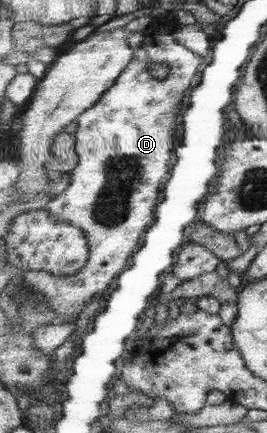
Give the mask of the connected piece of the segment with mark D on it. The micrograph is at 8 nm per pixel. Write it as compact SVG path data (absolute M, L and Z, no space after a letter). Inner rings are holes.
M164 16L164 21L153 20L144 29L144 39L135 51L134 59L129 68L116 80L109 91L102 96L93 108L85 111L77 119L77 151L79 163L72 171L72 184L59 196L56 196L44 209L58 220L66 220L74 227L86 232L89 238L89 261L80 274L73 277L57 277L47 272L24 272L22 274L27 287L34 292L43 294L50 306L56 309L62 317L72 317L76 320L90 301L106 291L114 283L114 279L131 264L136 250L141 246L144 234L149 231L155 218L154 209L159 205L158 199L164 192L168 175L171 175L172 165L175 165L175 155L178 144L174 141L178 113L187 107L186 91L192 87L192 77L198 73L204 57L182 45L172 35L178 26L174 20ZM151 63L163 63L171 68L166 79L154 77L149 67Z

